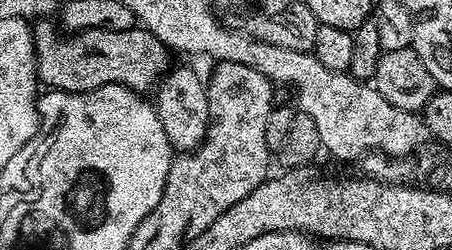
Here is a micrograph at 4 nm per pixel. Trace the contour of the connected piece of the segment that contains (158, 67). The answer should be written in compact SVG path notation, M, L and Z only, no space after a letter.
M43 21L34 26L35 34L35 67L40 82L47 84L48 90L60 89L62 93L88 93L106 85L123 85L133 92L143 95L154 90L161 78L168 72L167 56L169 50L147 29L136 27L125 31L109 31L108 29L85 29L81 33L64 35L58 28L54 29L49 22Z

